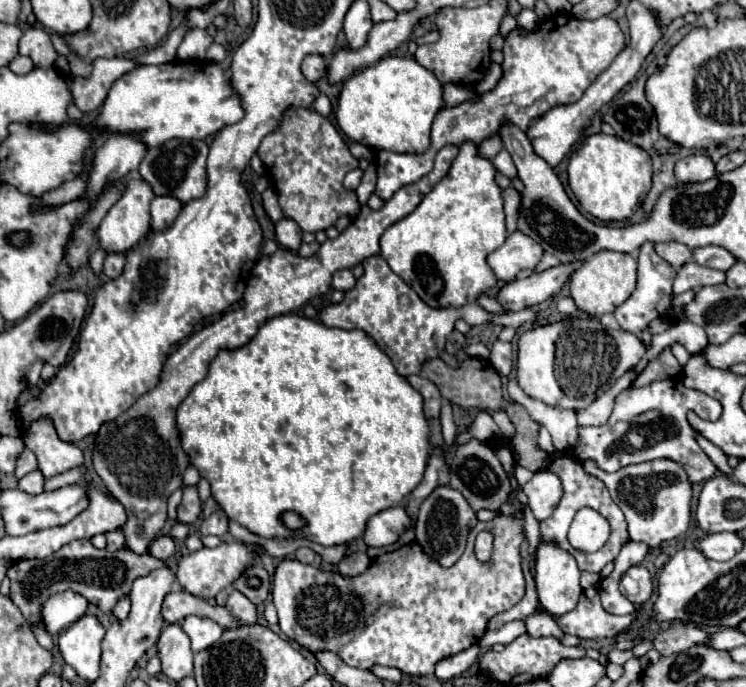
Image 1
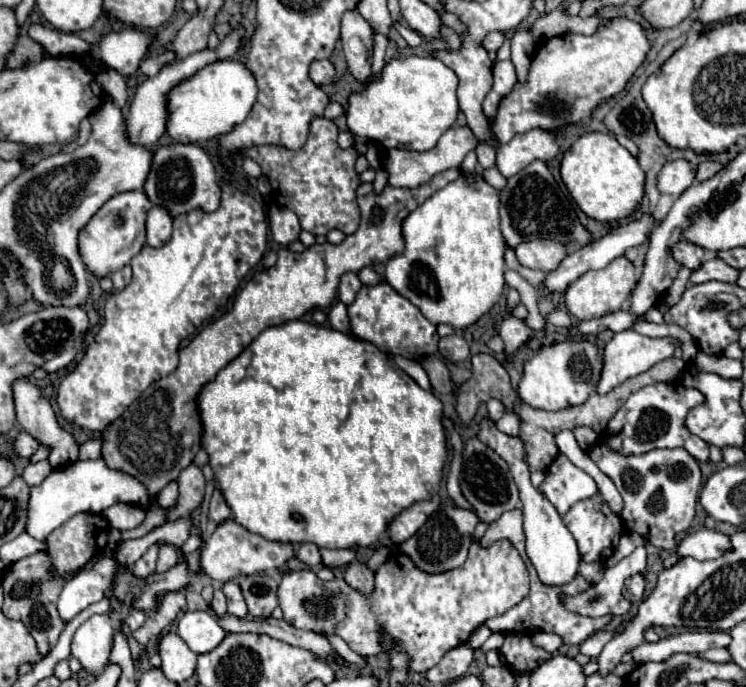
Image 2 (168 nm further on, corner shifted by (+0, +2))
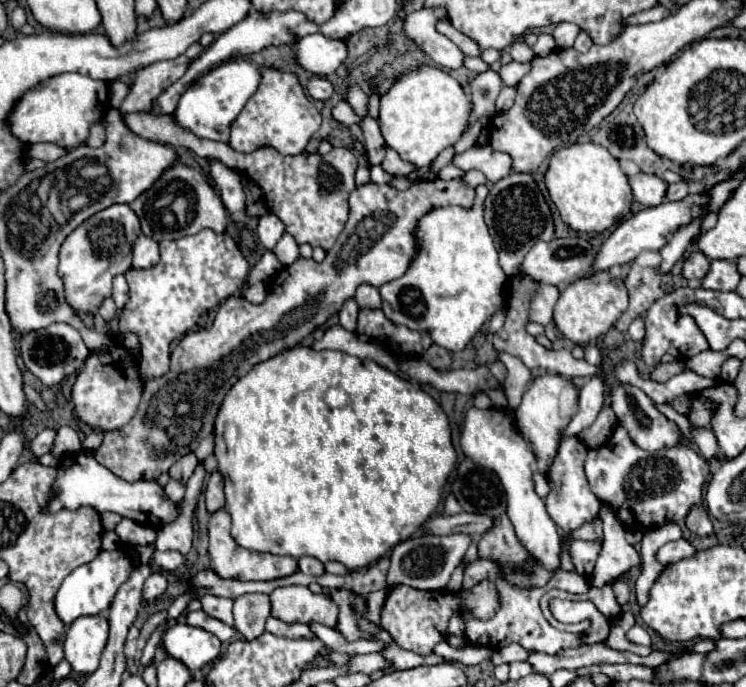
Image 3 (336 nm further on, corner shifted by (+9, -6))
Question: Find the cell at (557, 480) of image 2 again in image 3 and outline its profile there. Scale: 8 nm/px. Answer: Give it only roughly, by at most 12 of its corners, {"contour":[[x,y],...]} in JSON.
{"contour":[[566,437],[548,469],[546,509],[564,531],[590,523],[600,501],[584,475],[586,443]]}

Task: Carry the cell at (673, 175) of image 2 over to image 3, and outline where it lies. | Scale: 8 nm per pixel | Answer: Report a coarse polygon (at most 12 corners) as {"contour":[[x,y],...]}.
{"contour":[[656,175],[628,177],[632,195],[644,207],[664,201],[666,183]]}

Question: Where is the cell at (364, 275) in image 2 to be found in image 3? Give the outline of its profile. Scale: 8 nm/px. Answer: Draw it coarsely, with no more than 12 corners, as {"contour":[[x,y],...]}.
{"contour":[[360,285],[354,299],[360,309],[380,309],[380,293]]}

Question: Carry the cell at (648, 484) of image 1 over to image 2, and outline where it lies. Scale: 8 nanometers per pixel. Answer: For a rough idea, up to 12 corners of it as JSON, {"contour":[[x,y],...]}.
{"contour":[[589,449],[617,485],[621,519],[675,549],[701,489],[685,449],[639,457]]}

